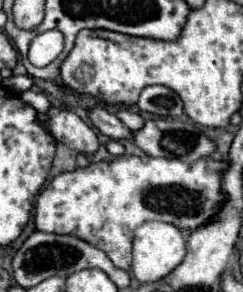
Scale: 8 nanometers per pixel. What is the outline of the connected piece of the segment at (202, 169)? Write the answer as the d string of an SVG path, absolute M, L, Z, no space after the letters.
M121 155L113 161L91 163L85 169L75 169L71 173L57 175L49 183L49 187L41 191L35 205L35 227L45 233L81 237L97 249L103 249L119 269L129 271L133 231L145 221L163 221L175 225L181 231L195 231L197 227L203 227L205 223L211 223L215 219L215 215L227 203L227 195L221 189L221 177L227 167L227 161L215 157L183 163L179 159L155 159L149 155Z

